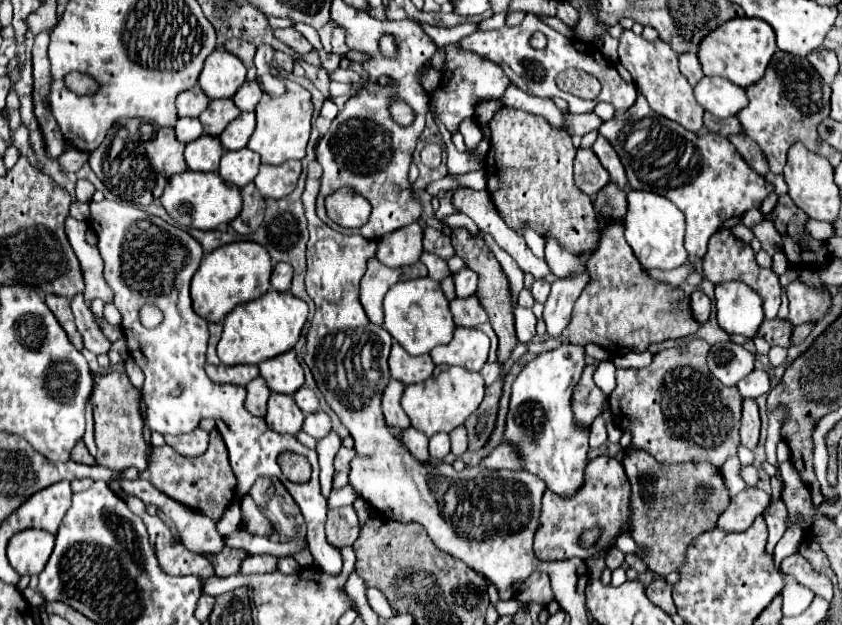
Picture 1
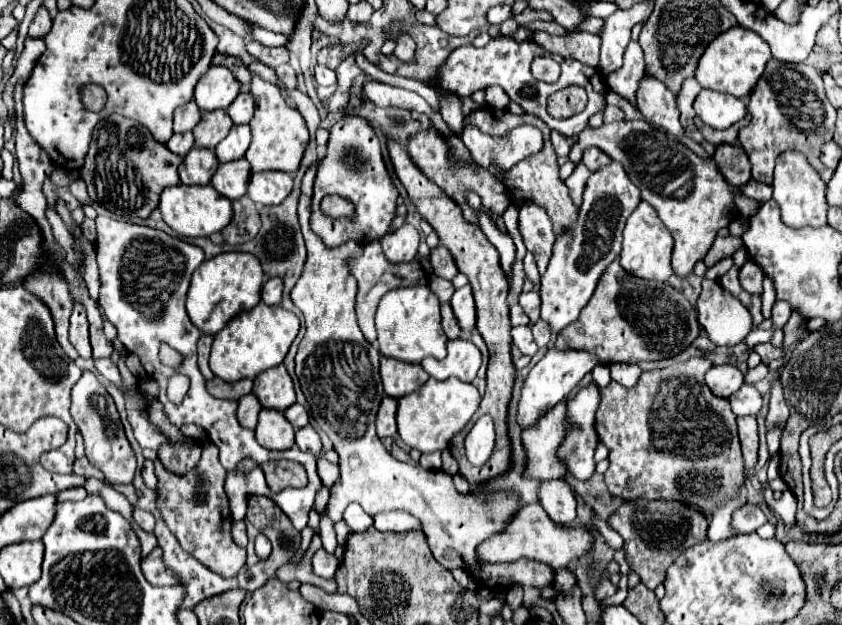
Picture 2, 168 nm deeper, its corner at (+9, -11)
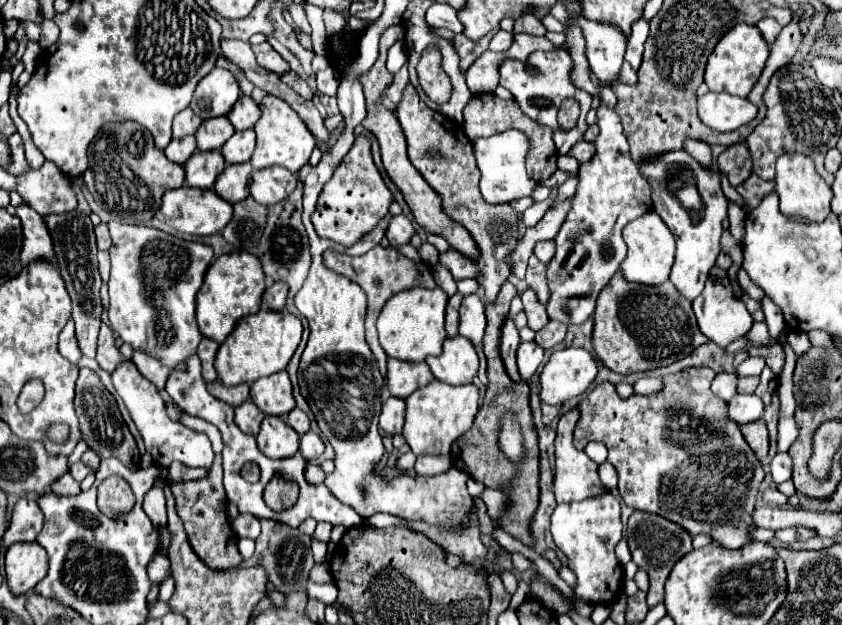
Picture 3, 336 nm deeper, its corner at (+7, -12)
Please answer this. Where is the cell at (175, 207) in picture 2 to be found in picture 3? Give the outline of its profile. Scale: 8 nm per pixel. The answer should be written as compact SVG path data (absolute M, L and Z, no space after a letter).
M179 187L179 189L169 189L163 195L163 205L161 205L161 213L167 221L167 225L171 225L173 229L181 231L181 233L189 233L189 235L213 235L217 231L221 231L225 227L225 223L229 223L231 215L233 215L233 205L225 199L221 199L213 189L193 189L193 187Z

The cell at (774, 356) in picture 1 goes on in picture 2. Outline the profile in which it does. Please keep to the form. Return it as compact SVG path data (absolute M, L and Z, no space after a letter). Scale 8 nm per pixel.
M759 364L757 368L753 368L753 370L749 370L747 374L745 374L745 384L755 384L755 382L759 382L759 380L763 380L765 376L767 376L767 366L765 364Z

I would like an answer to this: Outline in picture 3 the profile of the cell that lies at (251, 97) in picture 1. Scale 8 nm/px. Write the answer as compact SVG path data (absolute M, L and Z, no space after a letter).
M241 95L241 99L237 99L237 103L233 105L233 111L229 111L227 117L233 123L233 127L239 131L239 129L253 127L257 119L261 117L261 111L259 111L259 105L251 97Z

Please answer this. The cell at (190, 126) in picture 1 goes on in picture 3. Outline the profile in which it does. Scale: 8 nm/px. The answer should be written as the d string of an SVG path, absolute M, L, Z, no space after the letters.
M187 135L187 137L181 137L181 139L173 139L167 149L165 149L165 155L173 161L173 163L185 163L193 151L195 151L195 137L193 135Z

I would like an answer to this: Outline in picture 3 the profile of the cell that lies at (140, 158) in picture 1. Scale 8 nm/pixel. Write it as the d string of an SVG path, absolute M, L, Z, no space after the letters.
M123 121L123 123L107 123L99 129L99 133L93 137L89 145L89 167L83 173L83 181L93 195L93 199L109 211L113 217L117 217L123 223L131 225L145 225L161 207L161 197L171 187L181 187L185 183L185 169L183 165L177 165L165 157L161 149L155 147L153 135L141 127L135 121Z

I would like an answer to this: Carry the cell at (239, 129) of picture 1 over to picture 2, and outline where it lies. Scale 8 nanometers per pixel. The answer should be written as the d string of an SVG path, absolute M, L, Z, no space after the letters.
M233 126L231 132L227 134L227 138L215 148L215 154L217 154L219 162L239 160L245 156L249 142L251 142L249 126Z

